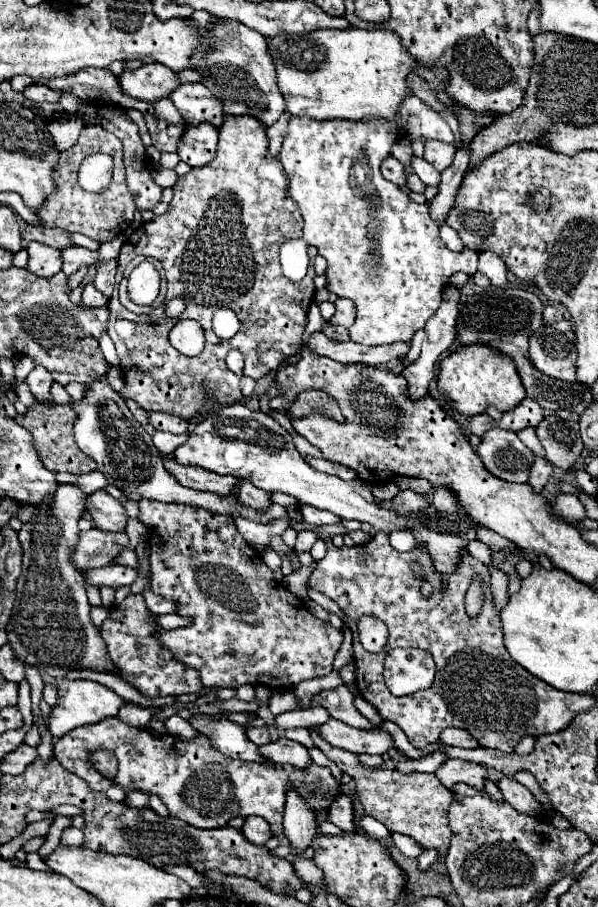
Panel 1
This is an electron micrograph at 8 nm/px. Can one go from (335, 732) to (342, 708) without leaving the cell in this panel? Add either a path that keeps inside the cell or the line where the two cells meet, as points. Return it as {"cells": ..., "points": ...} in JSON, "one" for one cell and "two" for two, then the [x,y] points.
{"cells":"two","points":[[330,718],[338,719],[340,722],[347,723],[347,725],[352,725],[353,727],[358,727],[359,729],[370,729],[374,726]]}

